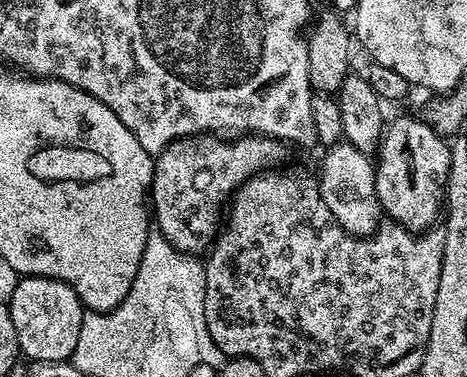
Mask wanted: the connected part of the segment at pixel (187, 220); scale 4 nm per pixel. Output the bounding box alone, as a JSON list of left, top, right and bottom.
[150,134,288,253]

